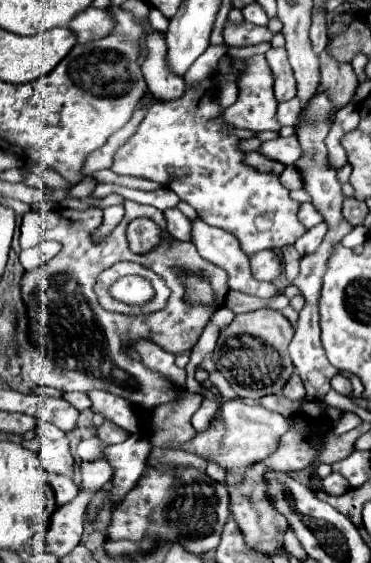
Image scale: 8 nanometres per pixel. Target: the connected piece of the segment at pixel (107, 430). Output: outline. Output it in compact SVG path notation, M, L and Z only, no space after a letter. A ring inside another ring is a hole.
M107 420L103 422L103 426L97 430L97 436L105 442L105 444L119 444L123 442L123 438L127 438L127 432L123 428L115 428L113 424L109 424Z

